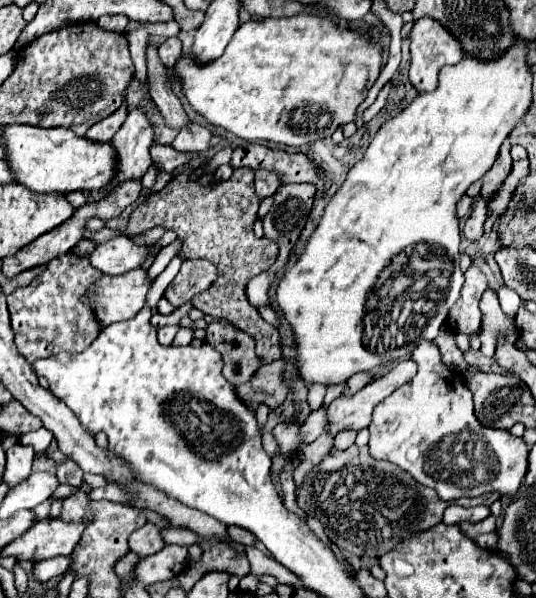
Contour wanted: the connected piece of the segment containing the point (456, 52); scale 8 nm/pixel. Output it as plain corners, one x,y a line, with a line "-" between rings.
421,17
415,21
411,33
411,67
409,67
409,81
417,91
433,91
437,87
437,73
443,65
455,65
463,57
463,47
453,33
449,33
447,27
443,27
439,21
431,17

